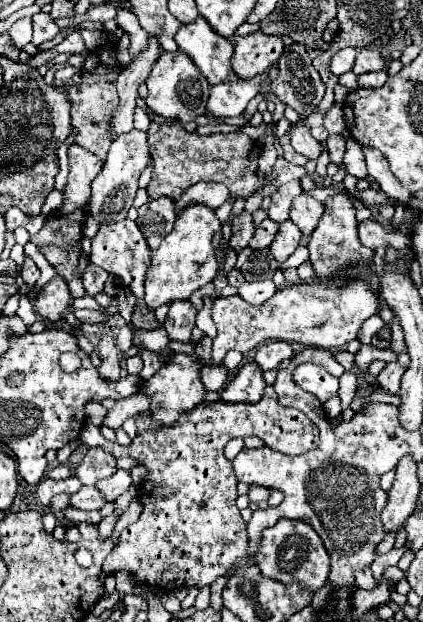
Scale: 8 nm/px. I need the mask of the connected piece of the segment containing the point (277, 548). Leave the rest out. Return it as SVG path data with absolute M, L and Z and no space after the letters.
M280 518L276 526L264 530L262 546L254 556L254 560L256 566L262 570L262 574L266 574L268 578L274 578L284 584L298 582L310 592L316 592L326 582L330 570L330 556L320 536L314 532L314 528L306 522L288 520L288 518Z

